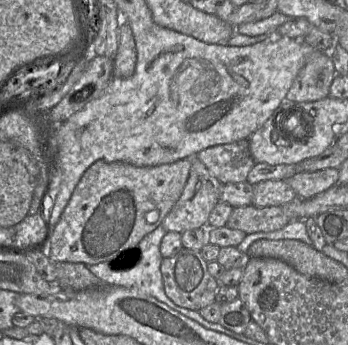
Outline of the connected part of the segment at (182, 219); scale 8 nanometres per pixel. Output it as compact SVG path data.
M192 157L191 161L183 192L162 222L167 232L206 228L211 211L220 201L223 184L210 174L200 159Z

